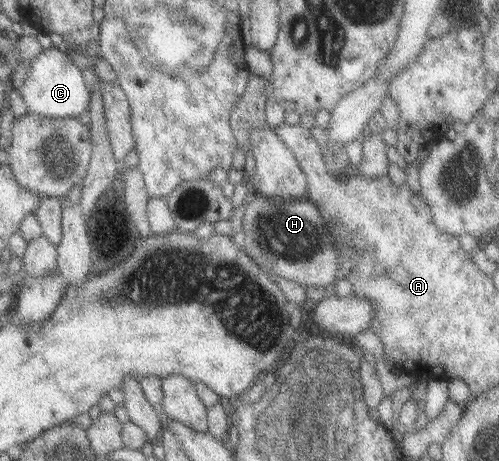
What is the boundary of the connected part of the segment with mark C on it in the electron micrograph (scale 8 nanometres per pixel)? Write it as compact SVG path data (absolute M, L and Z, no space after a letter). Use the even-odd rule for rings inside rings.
M46 48L27 64L26 78L17 88L24 106L25 114L36 114L46 119L78 117L88 108L90 93L87 91L81 71L68 58L61 48Z

